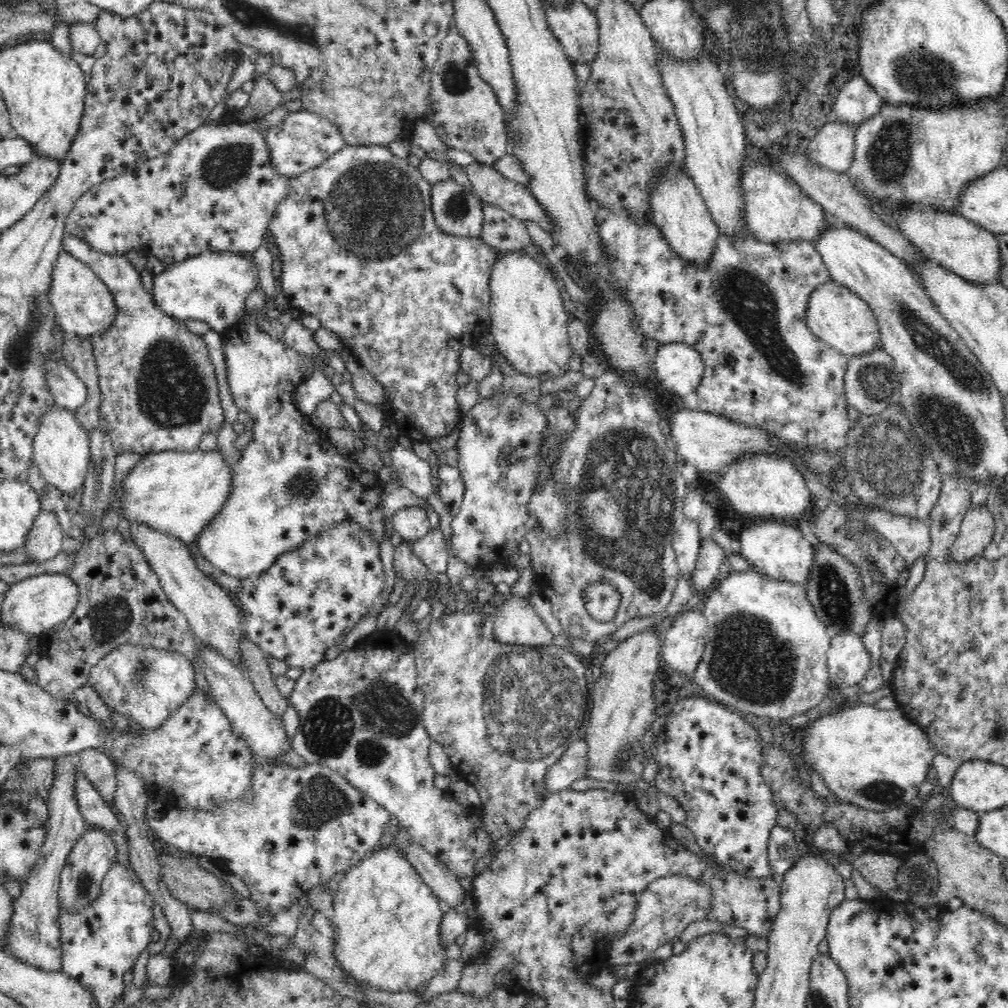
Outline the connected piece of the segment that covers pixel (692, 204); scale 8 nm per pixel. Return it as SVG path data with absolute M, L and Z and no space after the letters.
M672 165L666 167L659 177L658 182L652 184L652 190L649 193L653 223L662 231L662 235L664 235L664 238L668 241L674 253L678 254L680 258L690 263L690 265L696 266L696 268L700 265L705 267L712 260L712 254L716 250L716 239L720 234L716 221L712 218L711 212L708 210L702 195L697 190L695 183L691 180L691 176L687 172L684 172L684 169Z

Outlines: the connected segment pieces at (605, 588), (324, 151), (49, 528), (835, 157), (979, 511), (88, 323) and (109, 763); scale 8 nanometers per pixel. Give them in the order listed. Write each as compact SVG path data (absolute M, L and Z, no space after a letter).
M594 581L585 586L584 603L590 617L602 623L610 623L618 613L621 596L616 585L610 582Z
M302 110L288 114L282 124L269 129L267 144L271 153L270 162L282 176L295 178L303 172L316 168L347 146L338 126L310 111Z
M41 510L21 546L30 562L52 560L63 551L61 546L64 534L61 530L57 516L53 512Z
M833 118L819 126L807 148L807 156L814 165L846 173L855 152L855 130Z
M986 505L971 507L964 515L954 544L949 548L949 558L955 562L968 562L983 550L993 539L995 520Z
M65 251L58 254L47 295L53 306L55 322L65 334L72 333L78 337L102 334L116 318L117 308L111 290L89 266Z
M87 749L76 757L78 773L83 774L107 801L113 801L117 789L114 762L97 749Z

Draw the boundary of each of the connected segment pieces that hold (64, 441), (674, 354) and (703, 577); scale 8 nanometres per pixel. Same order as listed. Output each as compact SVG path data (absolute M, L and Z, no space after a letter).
M58 405L52 407L41 416L33 439L33 462L44 480L66 494L83 490L91 455L89 432L80 425L75 414Z
M661 343L653 353L655 377L659 384L682 398L695 392L705 366L694 347L683 343Z
M709 537L701 542L696 570L691 577L691 586L696 591L705 593L705 590L717 582L715 578L724 557L724 550L714 541L714 538Z

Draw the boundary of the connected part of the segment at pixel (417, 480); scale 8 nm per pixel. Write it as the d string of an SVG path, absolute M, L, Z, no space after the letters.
M397 443L390 451L393 467L398 470L399 482L418 496L425 500L429 494L436 492L432 488L432 474L428 460L420 459L408 448Z

